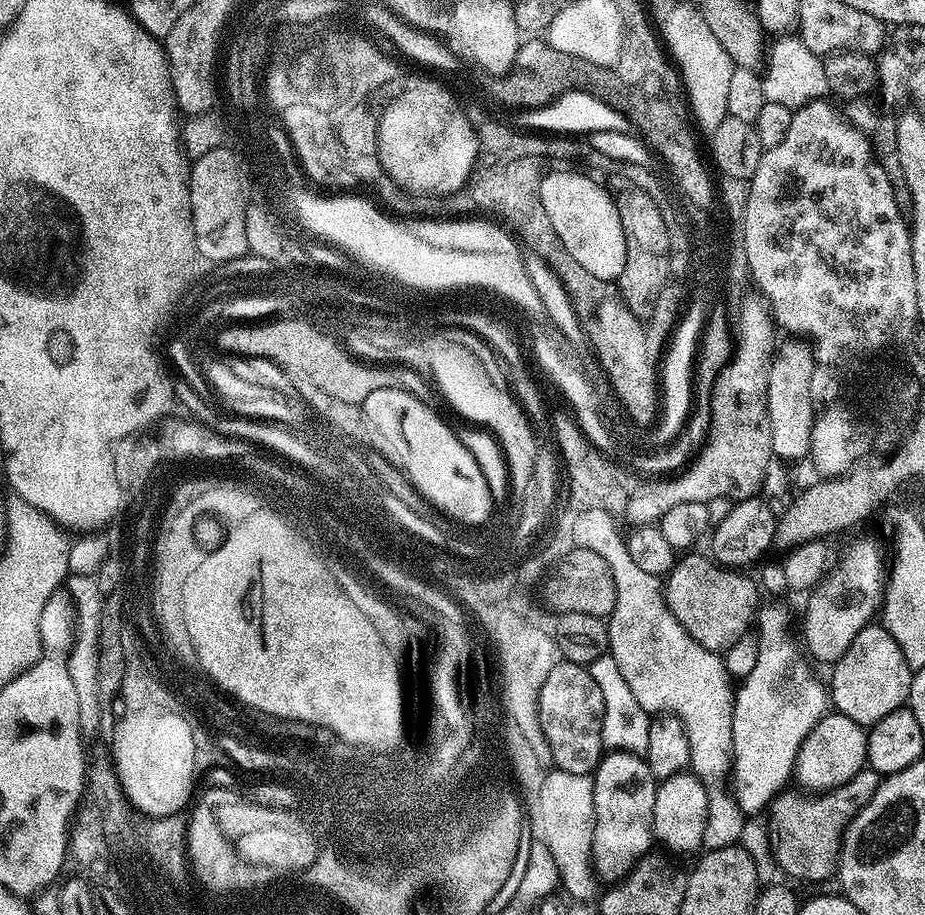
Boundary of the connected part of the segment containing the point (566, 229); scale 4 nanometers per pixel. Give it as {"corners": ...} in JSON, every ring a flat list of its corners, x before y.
{"corners":[[550,174,541,179,538,192,548,204,548,217,556,224,555,233,564,236,562,244,569,252,576,252,575,260,580,260,584,268,592,268,592,274,601,280,619,281,622,266,628,262,627,244,622,234,620,208,617,202,609,202,604,196,605,185,599,180,588,184,588,178,582,174]]}

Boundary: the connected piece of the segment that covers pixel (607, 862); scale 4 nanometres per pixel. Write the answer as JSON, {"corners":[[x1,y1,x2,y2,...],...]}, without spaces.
{"corners":[[619,750,601,756,592,776,596,830,592,843,594,871,601,881,615,882,641,858,649,855,654,844,652,811,658,781,643,755]]}

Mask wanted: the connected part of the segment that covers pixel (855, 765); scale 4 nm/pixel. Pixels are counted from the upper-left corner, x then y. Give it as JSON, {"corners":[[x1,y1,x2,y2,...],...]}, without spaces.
{"corners":[[835,710,829,711,816,723,814,730,800,747,796,759,795,779,801,780,808,790,827,790,837,788,854,774,861,772,868,763,868,733,858,722,846,718]]}

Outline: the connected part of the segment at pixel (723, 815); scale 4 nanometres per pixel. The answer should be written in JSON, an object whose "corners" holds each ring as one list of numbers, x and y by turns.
{"corners":[[612,528,606,536,606,543,612,548,612,564,609,566,613,574,614,586,617,588,617,601,611,616,607,617,608,652,618,664,626,683,634,694,635,701,649,714,667,714,676,716,686,726,686,738,690,742,690,768,708,790,709,814,706,822,703,847,711,850,730,846,739,841,744,829,745,815,736,805,735,799,726,787,732,771,732,702,734,688,730,683,727,668,721,653,706,650,670,614,668,603,664,600,664,586,661,577,646,574,630,559,627,539,616,528]]}

